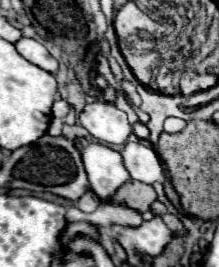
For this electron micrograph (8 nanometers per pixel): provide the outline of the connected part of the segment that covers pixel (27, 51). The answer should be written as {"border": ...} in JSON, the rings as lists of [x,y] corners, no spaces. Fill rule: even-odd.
{"border":[[[22,37],[18,43],[16,43],[16,49],[18,53],[28,59],[30,63],[38,65],[40,69],[56,75],[58,71],[58,61],[46,51],[46,47],[42,43],[38,43],[36,39],[28,39],[28,37]]]}

